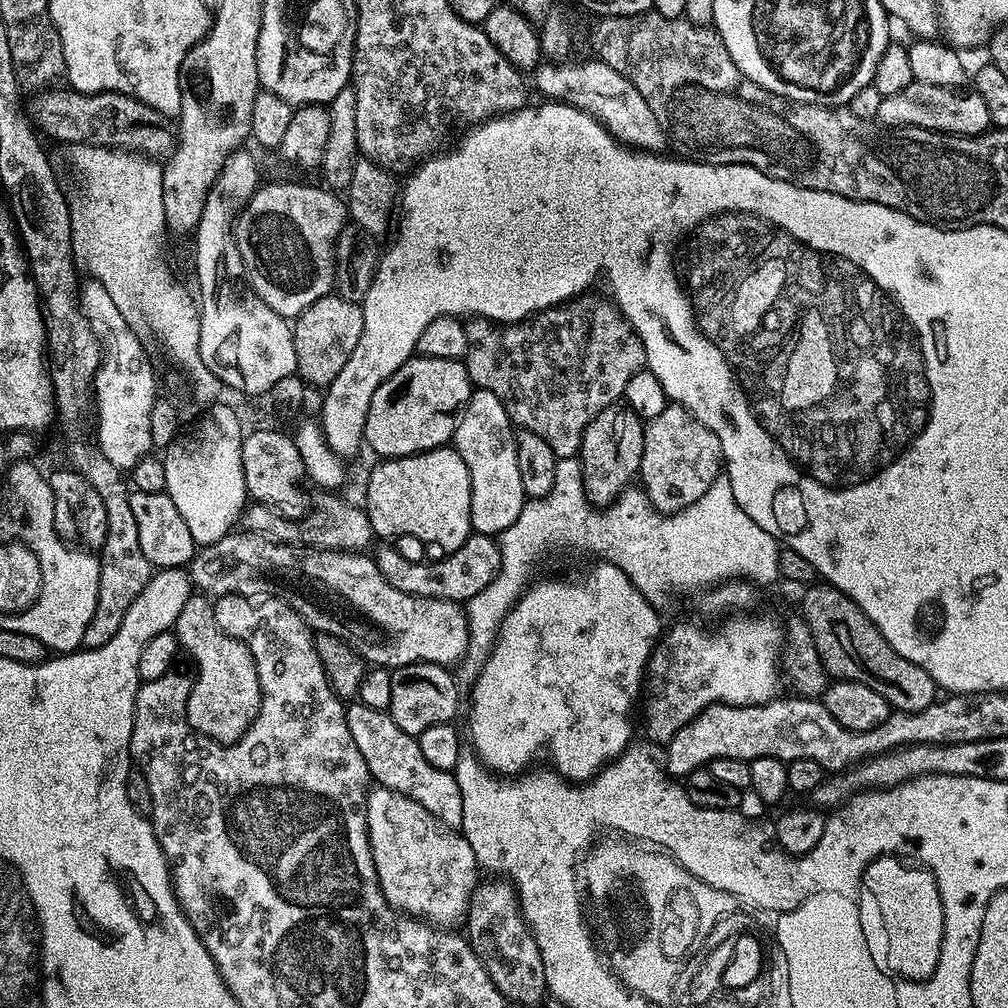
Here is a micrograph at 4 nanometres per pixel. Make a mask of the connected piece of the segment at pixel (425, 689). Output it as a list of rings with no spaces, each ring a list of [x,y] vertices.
[[[407,664],[392,672],[392,681],[390,682],[390,706],[387,713],[406,730],[406,734],[419,737],[422,730],[429,726],[438,726],[439,724],[451,724],[457,718],[456,711],[460,708],[460,688],[456,685],[457,677],[451,676],[449,669],[442,664]]]

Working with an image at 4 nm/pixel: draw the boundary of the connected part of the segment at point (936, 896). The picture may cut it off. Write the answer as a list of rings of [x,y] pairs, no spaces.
[[[891,849],[886,850],[885,853],[877,853],[874,864],[864,864],[862,878],[858,880],[858,884],[860,884],[858,894],[862,896],[862,904],[874,906],[874,916],[876,922],[880,924],[882,940],[876,946],[876,950],[882,954],[878,960],[880,966],[884,966],[884,974],[892,976],[892,984],[914,985],[928,980],[930,974],[939,967],[942,958],[942,938],[946,934],[940,879],[936,871],[927,865],[927,861]]]

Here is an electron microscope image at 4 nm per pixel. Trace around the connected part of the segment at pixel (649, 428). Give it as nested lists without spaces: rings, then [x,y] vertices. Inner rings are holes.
[[[669,403],[658,418],[647,421],[638,480],[660,512],[681,512],[686,506],[698,502],[721,475],[722,453],[718,438],[684,405]]]

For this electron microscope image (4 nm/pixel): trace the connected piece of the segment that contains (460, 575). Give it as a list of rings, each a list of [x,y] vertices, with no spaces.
[[[473,534],[461,548],[441,555],[441,560],[432,560],[423,564],[420,560],[411,560],[403,556],[396,548],[380,548],[374,552],[378,566],[378,574],[394,586],[394,590],[402,590],[402,594],[421,596],[422,598],[438,598],[466,602],[474,598],[474,594],[482,594],[500,569],[500,545],[493,537]]]

